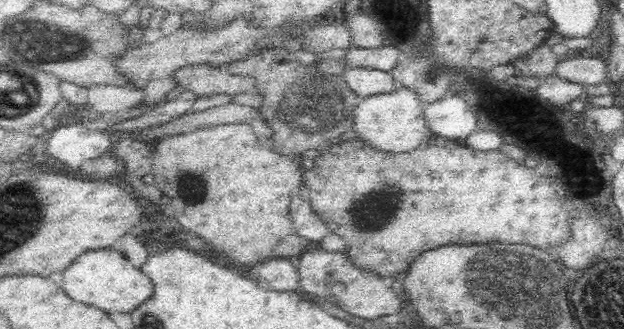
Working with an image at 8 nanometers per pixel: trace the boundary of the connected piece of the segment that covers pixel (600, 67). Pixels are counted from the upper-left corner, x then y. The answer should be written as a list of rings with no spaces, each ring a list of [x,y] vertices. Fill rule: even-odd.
[[[582,57],[562,59],[556,66],[554,75],[571,83],[583,84],[585,87],[597,86],[608,81],[605,57]]]

